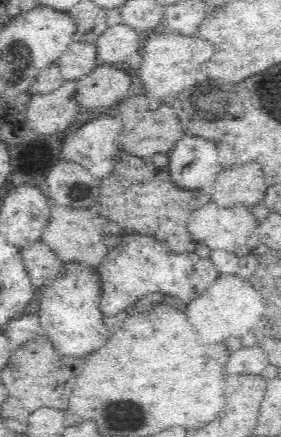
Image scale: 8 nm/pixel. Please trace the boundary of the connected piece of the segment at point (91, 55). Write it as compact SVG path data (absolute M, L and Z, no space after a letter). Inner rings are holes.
M72 42L57 61L65 81L78 81L93 71L97 63L97 46Z

